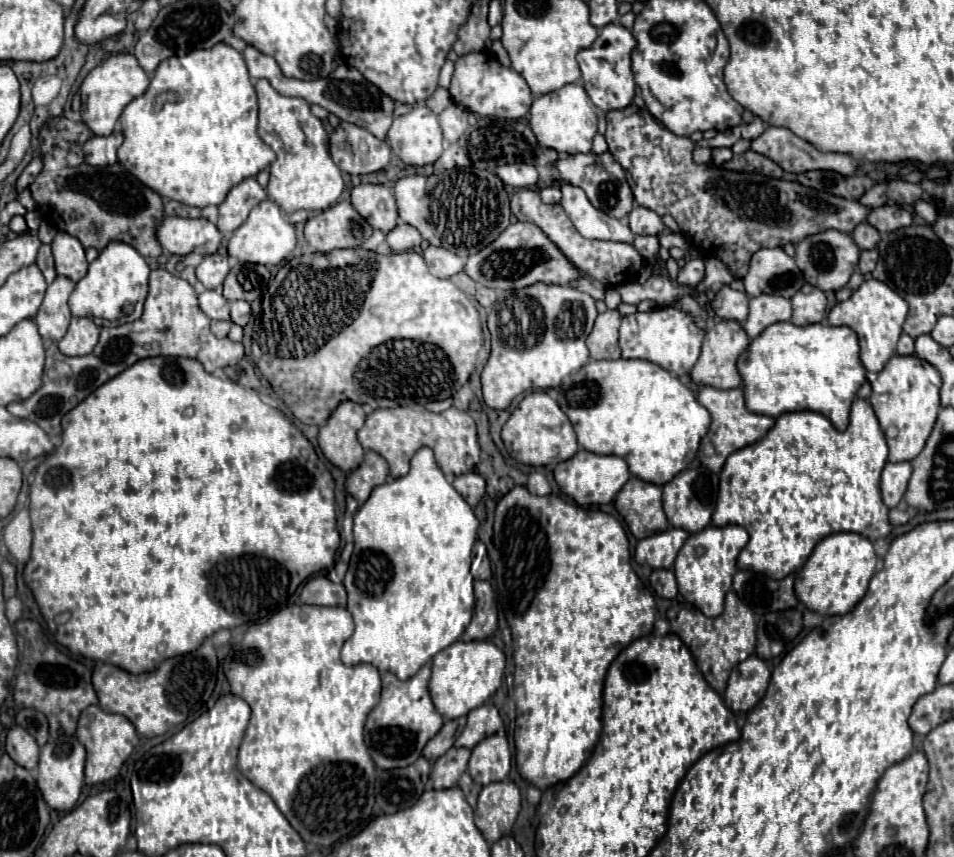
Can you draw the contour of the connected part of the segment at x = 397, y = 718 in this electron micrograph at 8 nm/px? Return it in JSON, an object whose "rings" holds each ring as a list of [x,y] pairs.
{"rings":[[[423,665],[415,677],[407,679],[407,681],[399,681],[395,675],[391,673],[383,673],[381,681],[383,681],[383,689],[381,689],[381,699],[379,703],[371,709],[367,723],[365,723],[365,745],[369,747],[369,755],[375,761],[375,765],[379,769],[397,769],[397,767],[407,767],[411,763],[415,763],[425,747],[425,743],[441,729],[443,725],[443,717],[435,711],[427,685],[429,685],[429,677],[431,677],[431,667]]]}

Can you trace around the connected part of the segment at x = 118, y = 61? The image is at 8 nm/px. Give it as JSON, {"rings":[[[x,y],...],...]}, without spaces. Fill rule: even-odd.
{"rings":[[[111,55],[101,65],[97,65],[81,83],[81,101],[83,101],[83,123],[95,135],[111,135],[121,111],[129,105],[135,97],[145,95],[149,87],[149,77],[139,67],[133,55]]]}

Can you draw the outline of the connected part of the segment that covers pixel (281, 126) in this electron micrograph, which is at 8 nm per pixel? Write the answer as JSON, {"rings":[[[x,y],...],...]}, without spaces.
{"rings":[[[259,79],[255,91],[259,99],[259,137],[277,155],[269,167],[269,199],[287,215],[299,209],[319,211],[331,207],[343,191],[343,177],[327,151],[327,133],[321,121],[311,115],[305,99],[279,95],[267,79]]]}

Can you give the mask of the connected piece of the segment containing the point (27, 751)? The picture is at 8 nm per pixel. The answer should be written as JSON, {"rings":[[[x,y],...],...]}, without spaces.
{"rings":[[[13,725],[7,731],[7,741],[5,741],[5,751],[7,755],[19,763],[25,769],[35,769],[39,761],[39,745],[33,735],[27,733],[21,725]]]}

